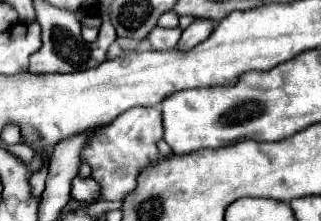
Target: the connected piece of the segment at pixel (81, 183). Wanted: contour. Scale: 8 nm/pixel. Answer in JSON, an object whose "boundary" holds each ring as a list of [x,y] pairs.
{"boundary":[[[75,177],[73,185],[71,185],[71,199],[77,201],[93,201],[99,193],[99,185],[93,179],[83,179],[83,177]]]}

